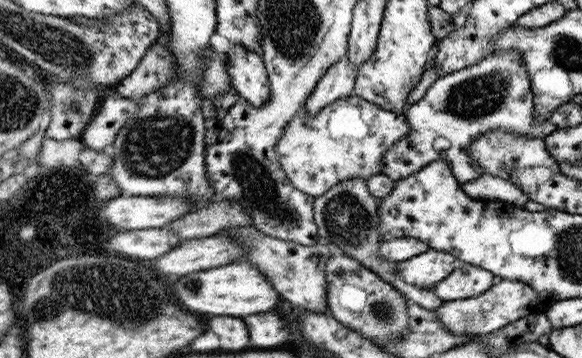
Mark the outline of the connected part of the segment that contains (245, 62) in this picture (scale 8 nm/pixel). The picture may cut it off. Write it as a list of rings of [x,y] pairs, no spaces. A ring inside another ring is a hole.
[[[232,45],[227,53],[226,69],[231,85],[252,106],[262,106],[270,98],[269,74],[261,55]]]

